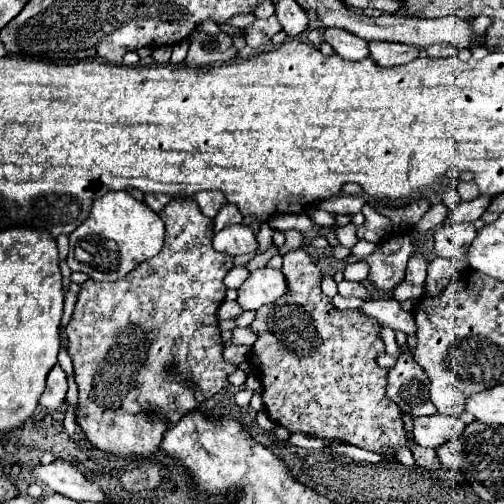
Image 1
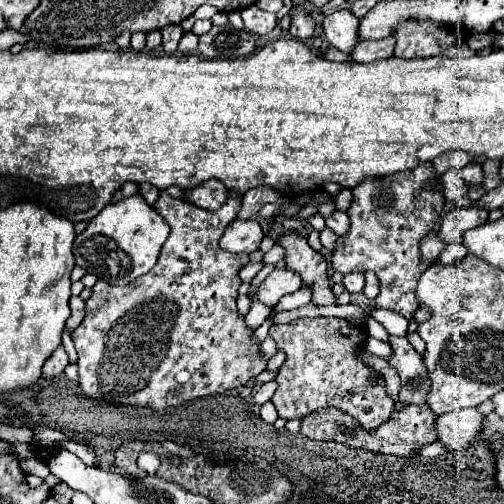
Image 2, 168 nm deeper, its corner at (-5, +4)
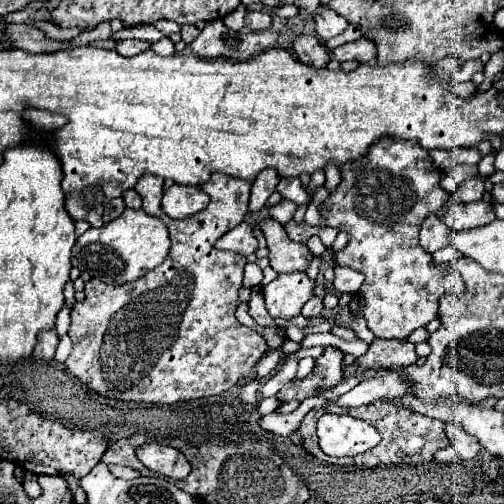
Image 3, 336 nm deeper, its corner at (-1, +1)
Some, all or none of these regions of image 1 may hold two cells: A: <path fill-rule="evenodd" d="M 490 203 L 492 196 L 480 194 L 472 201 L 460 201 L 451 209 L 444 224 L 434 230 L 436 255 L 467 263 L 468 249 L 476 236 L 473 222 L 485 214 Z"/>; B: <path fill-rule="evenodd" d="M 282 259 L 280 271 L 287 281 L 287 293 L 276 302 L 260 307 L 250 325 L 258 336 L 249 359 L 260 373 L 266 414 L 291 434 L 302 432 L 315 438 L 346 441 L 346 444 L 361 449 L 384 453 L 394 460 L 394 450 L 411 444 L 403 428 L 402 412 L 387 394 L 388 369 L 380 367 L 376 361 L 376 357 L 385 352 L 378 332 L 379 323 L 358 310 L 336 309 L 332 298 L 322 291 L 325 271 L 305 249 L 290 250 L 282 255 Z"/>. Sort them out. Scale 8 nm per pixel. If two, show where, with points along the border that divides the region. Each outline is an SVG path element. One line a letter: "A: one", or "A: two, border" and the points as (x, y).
A: two, border (472, 222), (458, 222), (444, 224)
B: one

